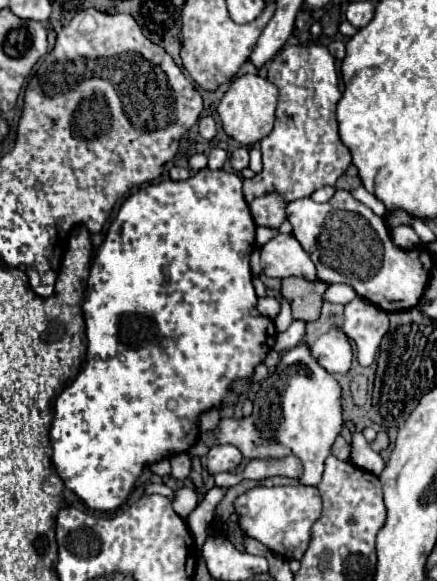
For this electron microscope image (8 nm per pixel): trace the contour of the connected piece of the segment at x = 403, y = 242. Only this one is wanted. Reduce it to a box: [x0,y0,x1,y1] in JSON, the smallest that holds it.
[391,226,421,250]

